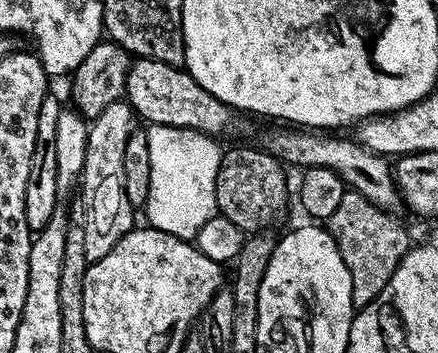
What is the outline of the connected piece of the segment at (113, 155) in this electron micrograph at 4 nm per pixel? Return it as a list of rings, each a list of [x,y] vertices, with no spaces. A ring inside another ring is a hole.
[[[128,102],[112,103],[89,123],[89,136],[85,160],[79,180],[80,202],[85,209],[83,246],[87,248],[90,263],[99,261],[119,245],[119,241],[135,226],[135,208],[127,201],[123,189],[123,149],[127,149],[127,137],[135,129],[135,112]]]

